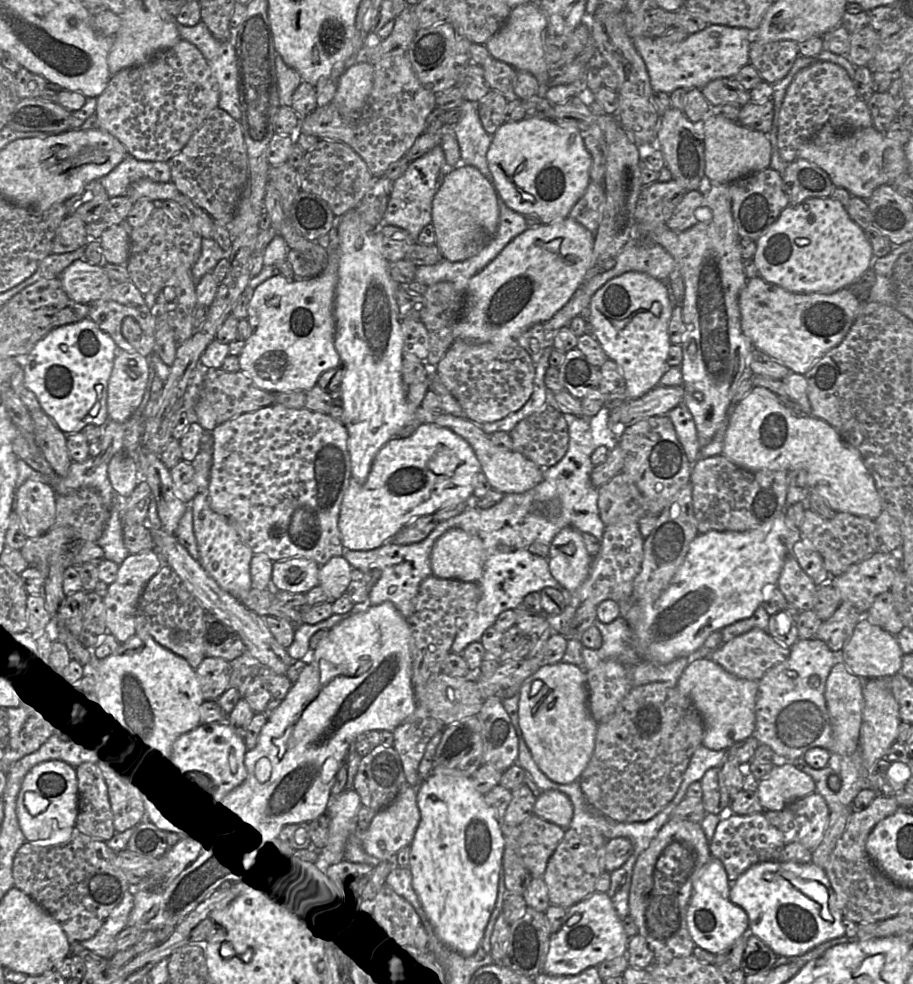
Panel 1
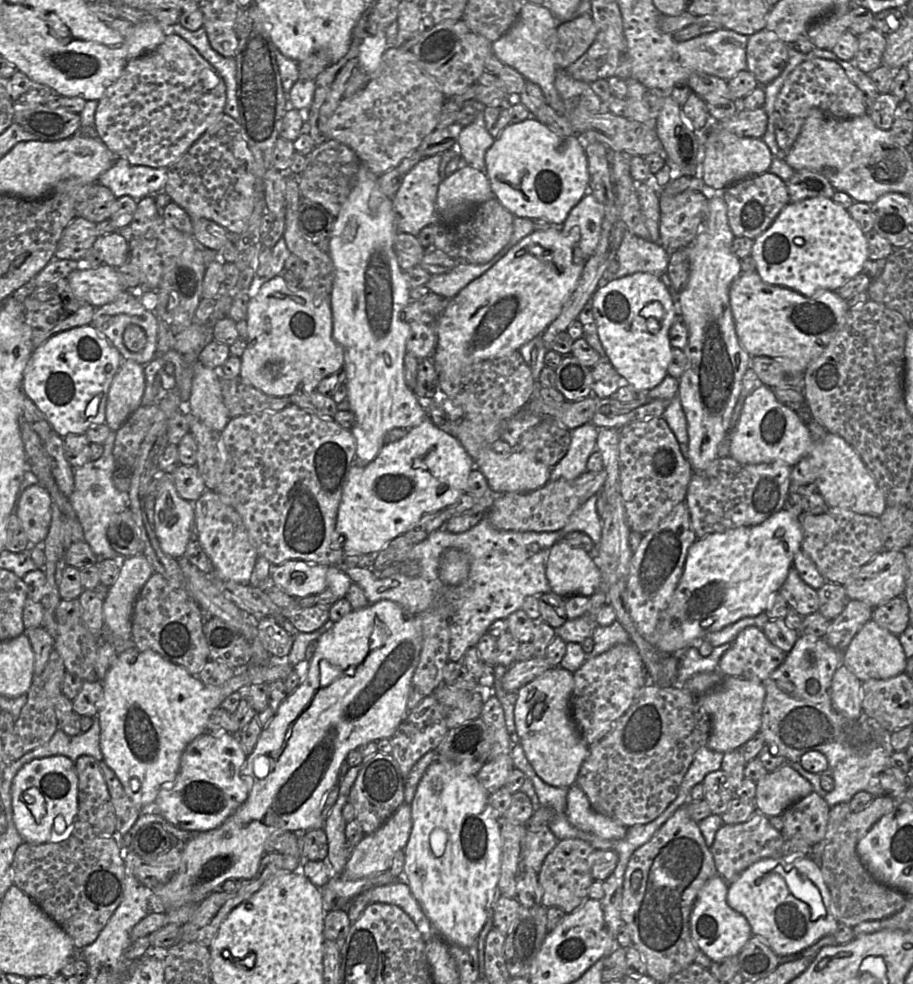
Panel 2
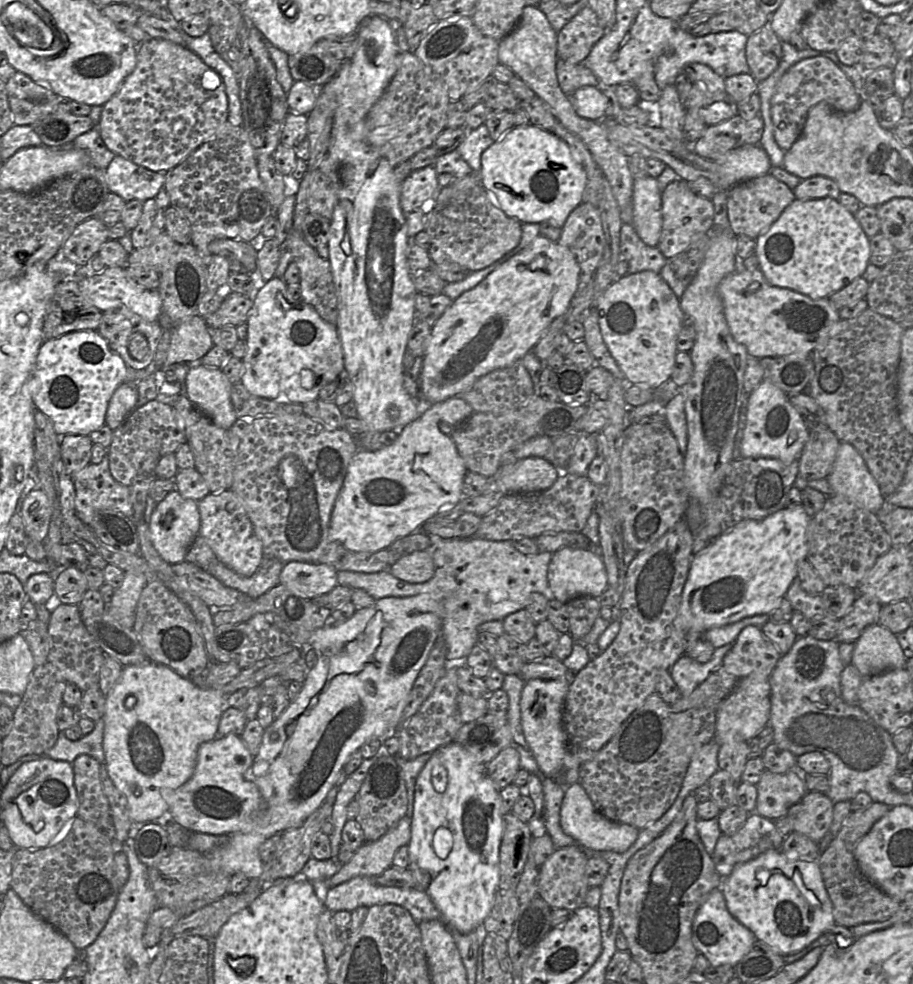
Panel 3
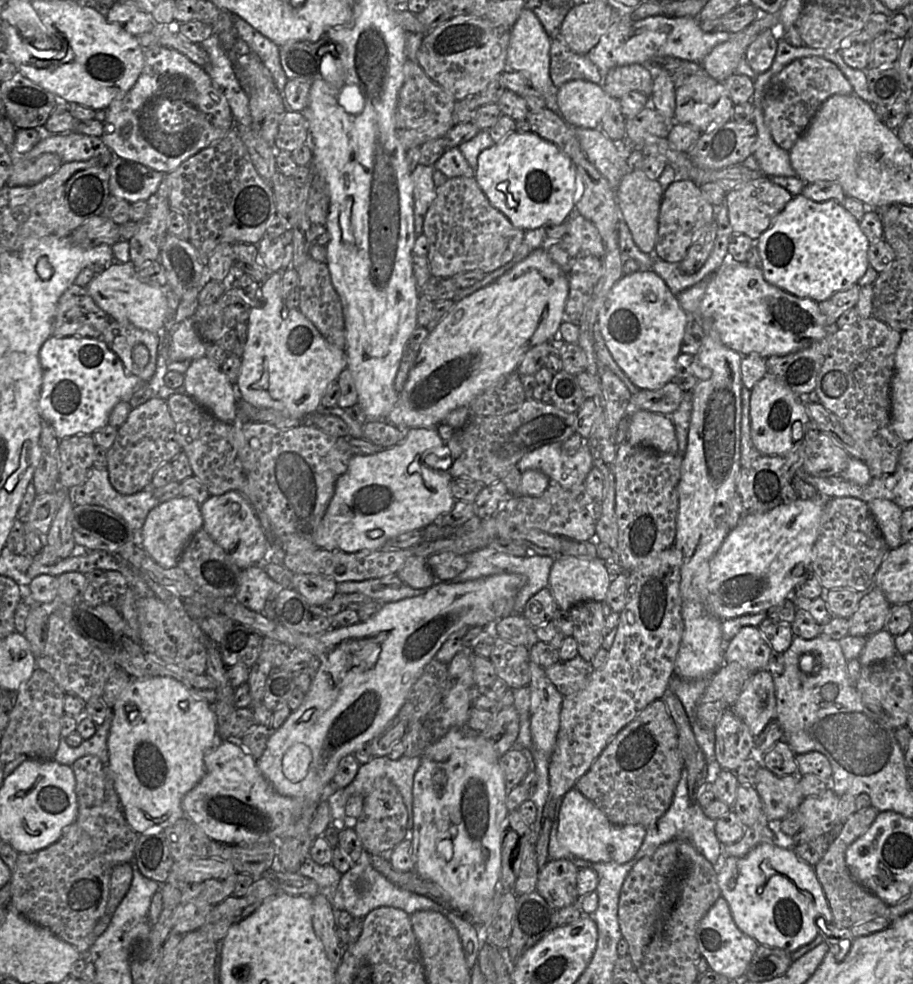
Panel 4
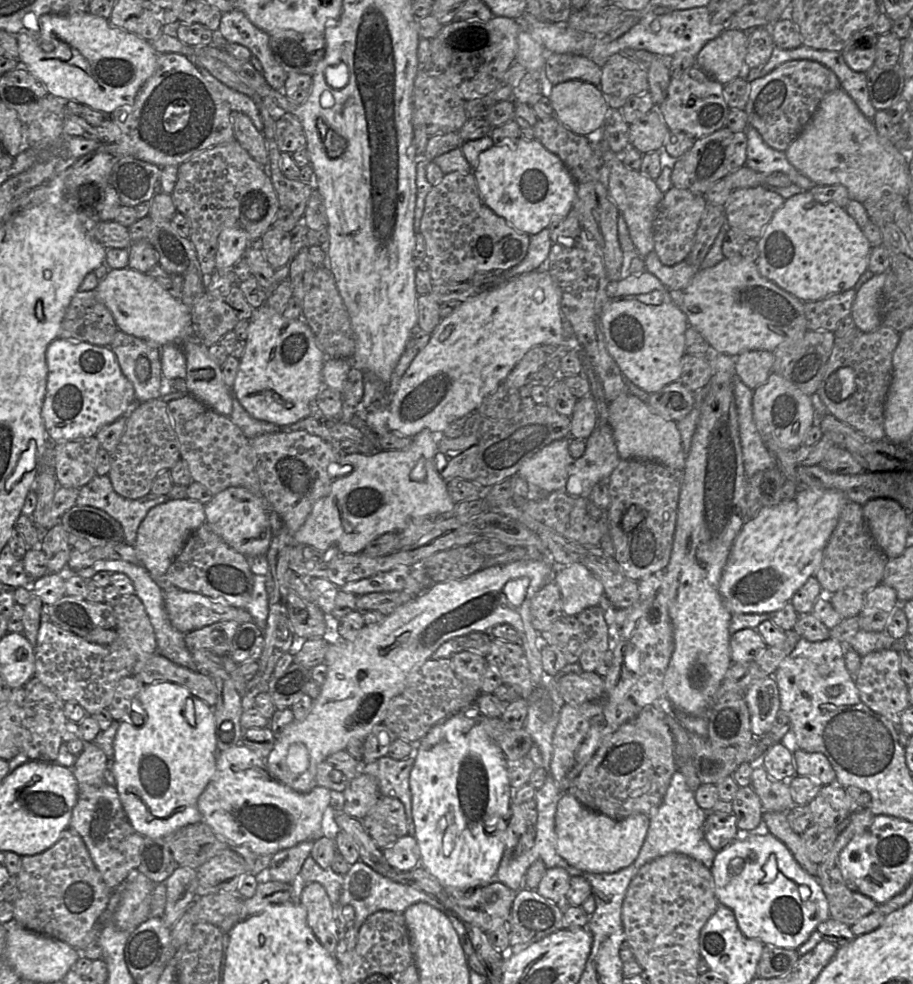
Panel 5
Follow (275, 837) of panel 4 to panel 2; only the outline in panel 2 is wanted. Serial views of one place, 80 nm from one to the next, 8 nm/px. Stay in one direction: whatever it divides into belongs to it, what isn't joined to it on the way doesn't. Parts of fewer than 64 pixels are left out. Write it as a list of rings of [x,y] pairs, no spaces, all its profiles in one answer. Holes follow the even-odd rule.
[[[218,730],[197,736],[181,756],[174,782],[162,787],[154,804],[143,807],[142,813],[159,814],[175,827],[192,832],[206,832],[219,827],[248,797],[248,784],[241,778],[246,758],[238,735]]]

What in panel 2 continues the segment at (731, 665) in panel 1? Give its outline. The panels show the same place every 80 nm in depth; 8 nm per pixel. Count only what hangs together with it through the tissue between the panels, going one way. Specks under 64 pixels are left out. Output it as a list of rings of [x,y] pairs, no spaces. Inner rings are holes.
[[[748,626],[721,656],[718,671],[723,676],[764,681],[782,664],[785,656],[761,628]]]

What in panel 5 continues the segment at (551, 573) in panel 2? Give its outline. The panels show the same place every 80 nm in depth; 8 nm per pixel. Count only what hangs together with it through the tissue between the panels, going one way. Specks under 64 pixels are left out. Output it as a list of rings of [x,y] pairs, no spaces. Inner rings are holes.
[[[579,563],[559,568],[554,582],[560,590],[565,615],[576,616],[585,608],[598,605],[604,594],[602,583]]]

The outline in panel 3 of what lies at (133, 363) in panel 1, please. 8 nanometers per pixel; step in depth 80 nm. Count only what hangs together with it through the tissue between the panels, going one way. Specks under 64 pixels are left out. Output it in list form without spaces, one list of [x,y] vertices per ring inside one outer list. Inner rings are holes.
[[[137,382],[121,384],[113,393],[107,408],[106,424],[117,429],[127,416],[137,407]]]

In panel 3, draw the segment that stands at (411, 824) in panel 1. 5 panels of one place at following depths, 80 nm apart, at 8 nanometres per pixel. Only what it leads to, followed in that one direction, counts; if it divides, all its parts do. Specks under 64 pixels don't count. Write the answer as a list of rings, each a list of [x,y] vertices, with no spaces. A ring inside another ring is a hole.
[[[404,816],[385,835],[373,842],[364,842],[348,863],[324,882],[312,881],[317,897],[324,904],[329,889],[355,877],[377,877],[392,866],[395,853],[411,839],[412,819]]]

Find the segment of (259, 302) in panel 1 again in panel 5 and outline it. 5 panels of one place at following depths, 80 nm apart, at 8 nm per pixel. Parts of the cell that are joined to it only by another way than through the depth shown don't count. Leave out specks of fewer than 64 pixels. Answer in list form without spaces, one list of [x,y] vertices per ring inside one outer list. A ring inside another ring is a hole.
[[[266,303],[253,309],[249,318],[248,336],[240,359],[233,393],[243,408],[255,419],[284,427],[313,415],[316,398],[324,388],[322,367],[325,355],[318,348],[314,335],[303,319],[289,320],[273,311]]]

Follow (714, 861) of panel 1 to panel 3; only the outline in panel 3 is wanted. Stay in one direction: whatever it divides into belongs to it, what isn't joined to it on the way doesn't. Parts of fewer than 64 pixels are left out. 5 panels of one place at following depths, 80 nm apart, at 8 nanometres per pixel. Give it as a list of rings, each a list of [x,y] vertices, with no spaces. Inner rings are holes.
[[[714,889],[701,905],[693,920],[693,943],[699,953],[702,953],[708,959],[711,967],[722,965],[735,967],[750,952],[756,941],[757,939],[752,931],[741,924],[728,911],[722,889]]]

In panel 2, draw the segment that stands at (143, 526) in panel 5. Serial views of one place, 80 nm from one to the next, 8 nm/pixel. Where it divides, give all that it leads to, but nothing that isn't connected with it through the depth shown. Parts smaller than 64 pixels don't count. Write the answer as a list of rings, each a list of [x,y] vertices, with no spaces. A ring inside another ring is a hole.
[[[160,473],[155,478],[158,479],[158,494],[153,529],[163,552],[178,560],[184,556],[189,538],[195,530],[194,504],[180,497],[171,476]]]

